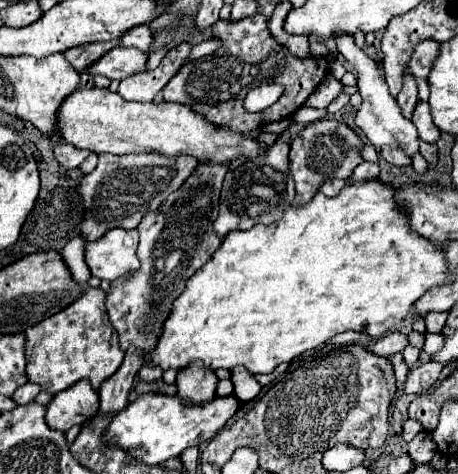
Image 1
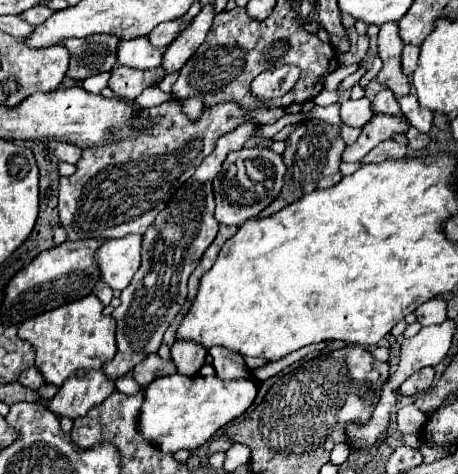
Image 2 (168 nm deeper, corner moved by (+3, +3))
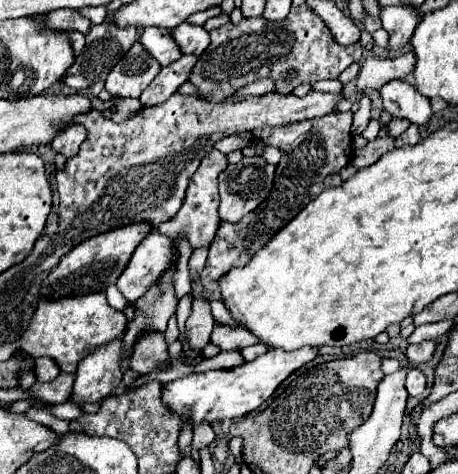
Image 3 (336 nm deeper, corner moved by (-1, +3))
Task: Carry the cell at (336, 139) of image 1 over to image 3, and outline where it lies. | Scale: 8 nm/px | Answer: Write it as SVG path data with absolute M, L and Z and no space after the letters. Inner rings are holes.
M335 111L314 121L306 119L282 127L258 127L250 133L254 139L262 139L266 145L278 147L282 151L282 159L278 163L272 193L268 199L238 223L220 223L220 229L210 245L206 267L202 271L206 299L222 301L218 285L220 277L226 275L232 267L244 267L250 263L256 249L264 247L270 237L274 237L284 225L288 225L288 221L296 217L296 213L300 213L314 197L324 191L324 177L338 173L352 159L352 111Z

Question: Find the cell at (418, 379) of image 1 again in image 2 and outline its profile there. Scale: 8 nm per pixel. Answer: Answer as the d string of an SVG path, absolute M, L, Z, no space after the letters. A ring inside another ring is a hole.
M424 367L424 369L412 373L400 385L400 391L402 391L402 395L420 395L420 393L424 393L424 391L428 391L432 387L432 381L434 381L434 369Z

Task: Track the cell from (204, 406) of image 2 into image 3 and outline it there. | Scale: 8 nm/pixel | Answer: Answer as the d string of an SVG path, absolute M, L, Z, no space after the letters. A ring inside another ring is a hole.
M278 347L268 349L264 355L256 357L254 361L242 363L232 369L196 373L196 375L186 375L182 379L176 379L162 389L162 397L168 409L180 415L182 421L192 417L192 425L202 421L212 423L216 419L224 421L224 419L242 417L250 411L256 411L288 375L292 375L296 369L316 359L316 355L318 355L316 347L302 347L296 351L284 351Z

